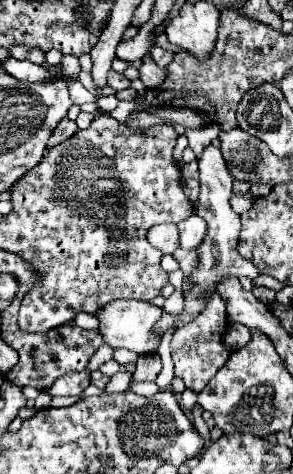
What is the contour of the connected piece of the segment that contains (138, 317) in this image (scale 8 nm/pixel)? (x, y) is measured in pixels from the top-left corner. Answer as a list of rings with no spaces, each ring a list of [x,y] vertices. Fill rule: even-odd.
[[[112,300],[110,304],[104,304],[102,312],[96,312],[94,316],[98,318],[98,334],[102,336],[104,344],[108,344],[112,350],[126,348],[138,354],[156,352],[160,338],[152,332],[152,328],[162,316],[162,308],[156,308],[142,300]]]

